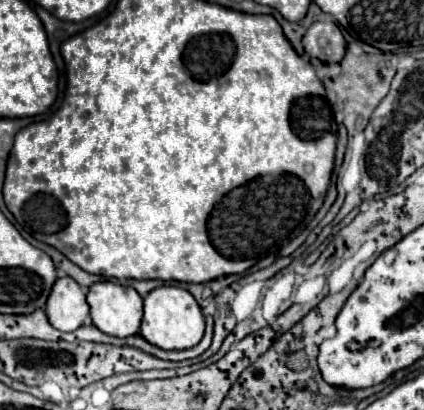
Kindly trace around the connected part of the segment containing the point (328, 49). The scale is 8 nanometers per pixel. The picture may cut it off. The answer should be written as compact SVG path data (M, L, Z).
M315 22L303 36L303 48L321 62L341 62L345 56L345 38L337 24Z

